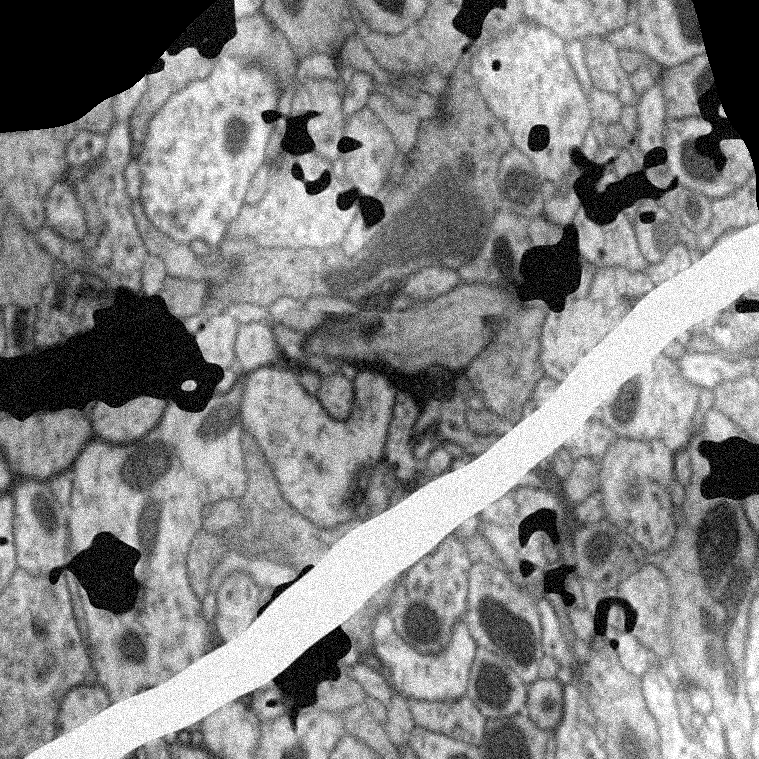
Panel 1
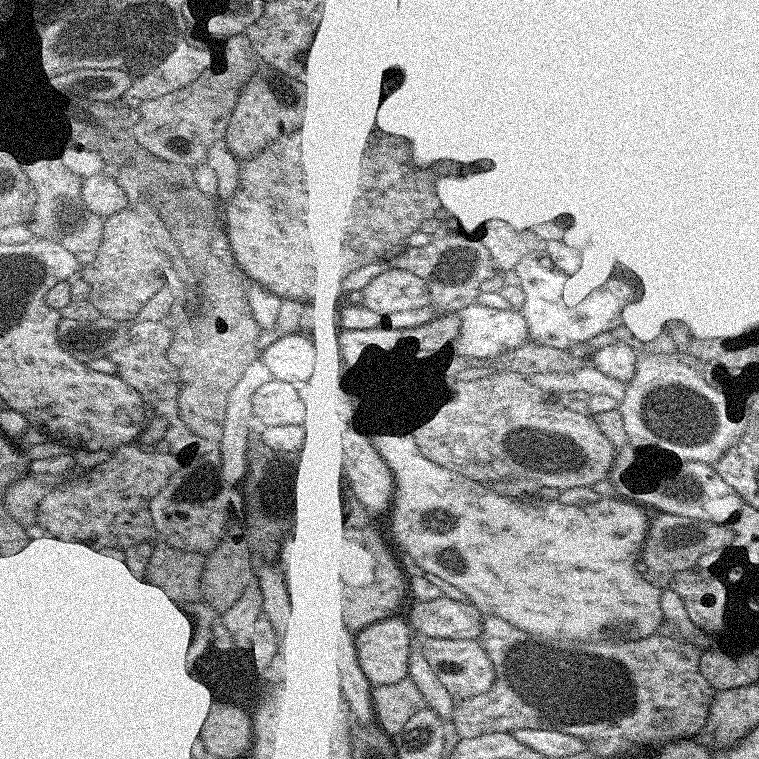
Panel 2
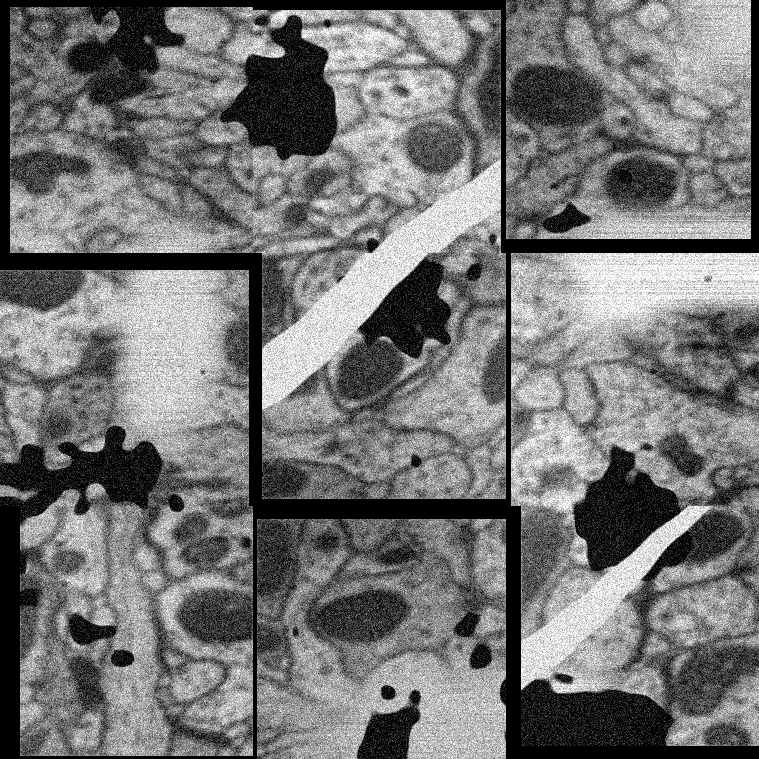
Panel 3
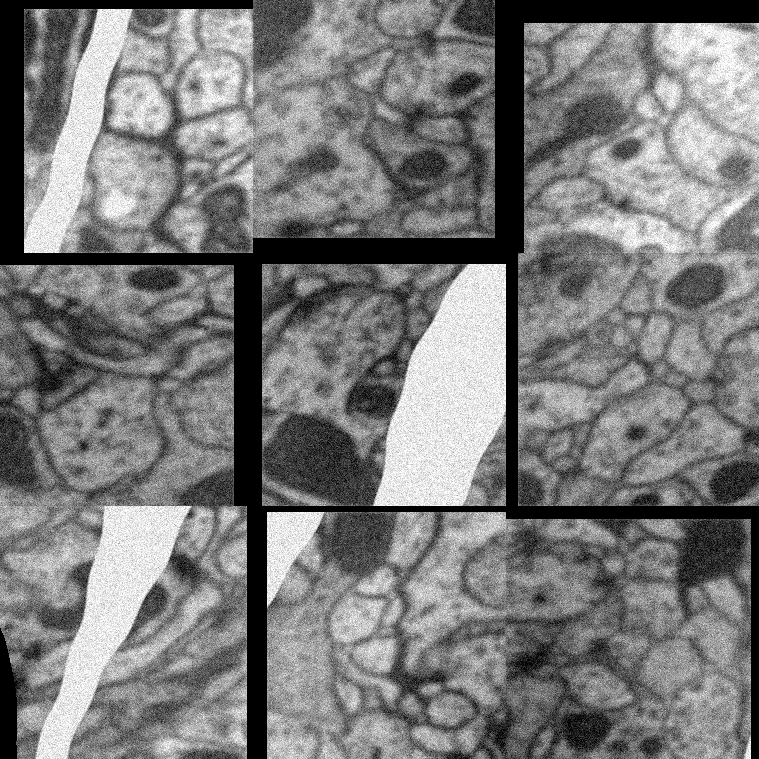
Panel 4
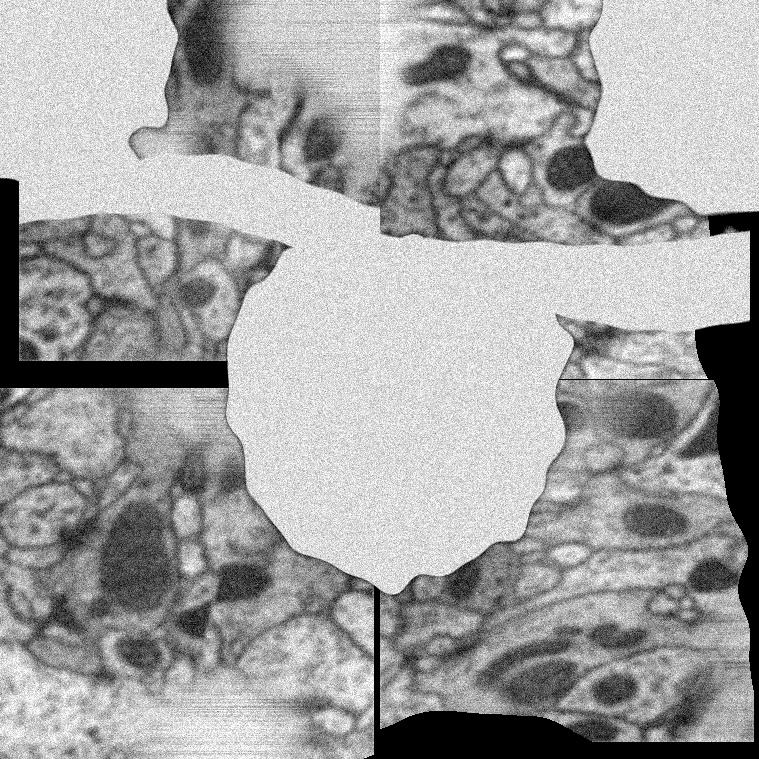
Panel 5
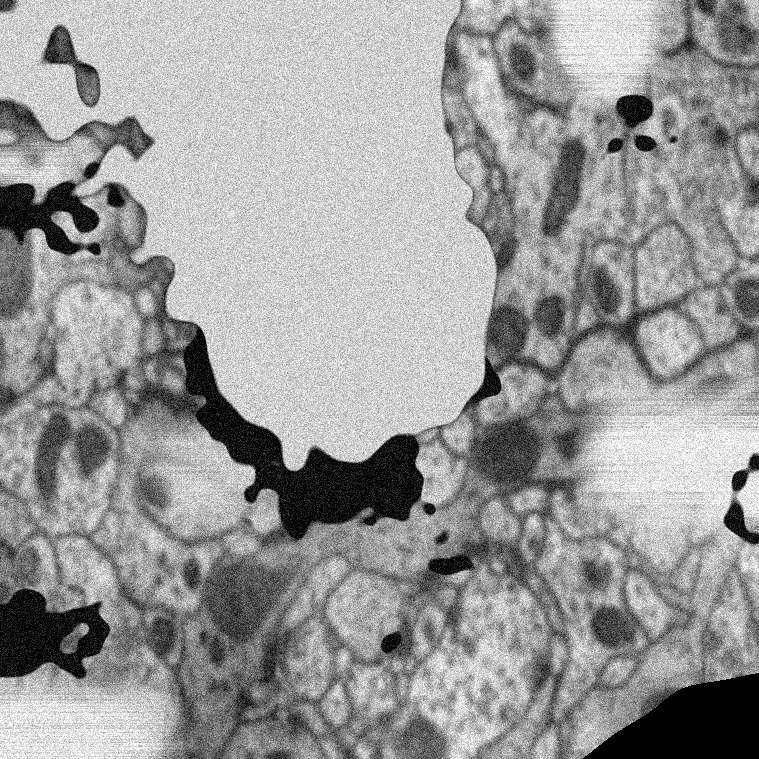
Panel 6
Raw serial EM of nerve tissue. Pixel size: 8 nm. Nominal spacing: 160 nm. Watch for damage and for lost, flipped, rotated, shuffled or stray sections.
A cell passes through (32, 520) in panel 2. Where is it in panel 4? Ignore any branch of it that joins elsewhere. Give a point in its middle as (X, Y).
(343, 275)

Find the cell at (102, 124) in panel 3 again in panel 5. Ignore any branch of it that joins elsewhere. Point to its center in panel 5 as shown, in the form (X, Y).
(445, 12)

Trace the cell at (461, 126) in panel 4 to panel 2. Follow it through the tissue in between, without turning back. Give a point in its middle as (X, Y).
(695, 489)

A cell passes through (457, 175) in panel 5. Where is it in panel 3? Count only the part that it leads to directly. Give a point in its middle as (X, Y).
(621, 0)

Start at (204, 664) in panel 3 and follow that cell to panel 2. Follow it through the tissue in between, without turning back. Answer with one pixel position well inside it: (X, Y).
(399, 290)

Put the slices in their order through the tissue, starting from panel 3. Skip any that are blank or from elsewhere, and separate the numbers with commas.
3, 5, 1, 6, 4, 2

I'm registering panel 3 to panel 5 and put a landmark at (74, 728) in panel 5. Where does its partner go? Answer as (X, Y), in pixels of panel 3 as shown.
(692, 439)

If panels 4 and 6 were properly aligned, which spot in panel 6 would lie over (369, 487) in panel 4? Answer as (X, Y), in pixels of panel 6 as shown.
(372, 711)

